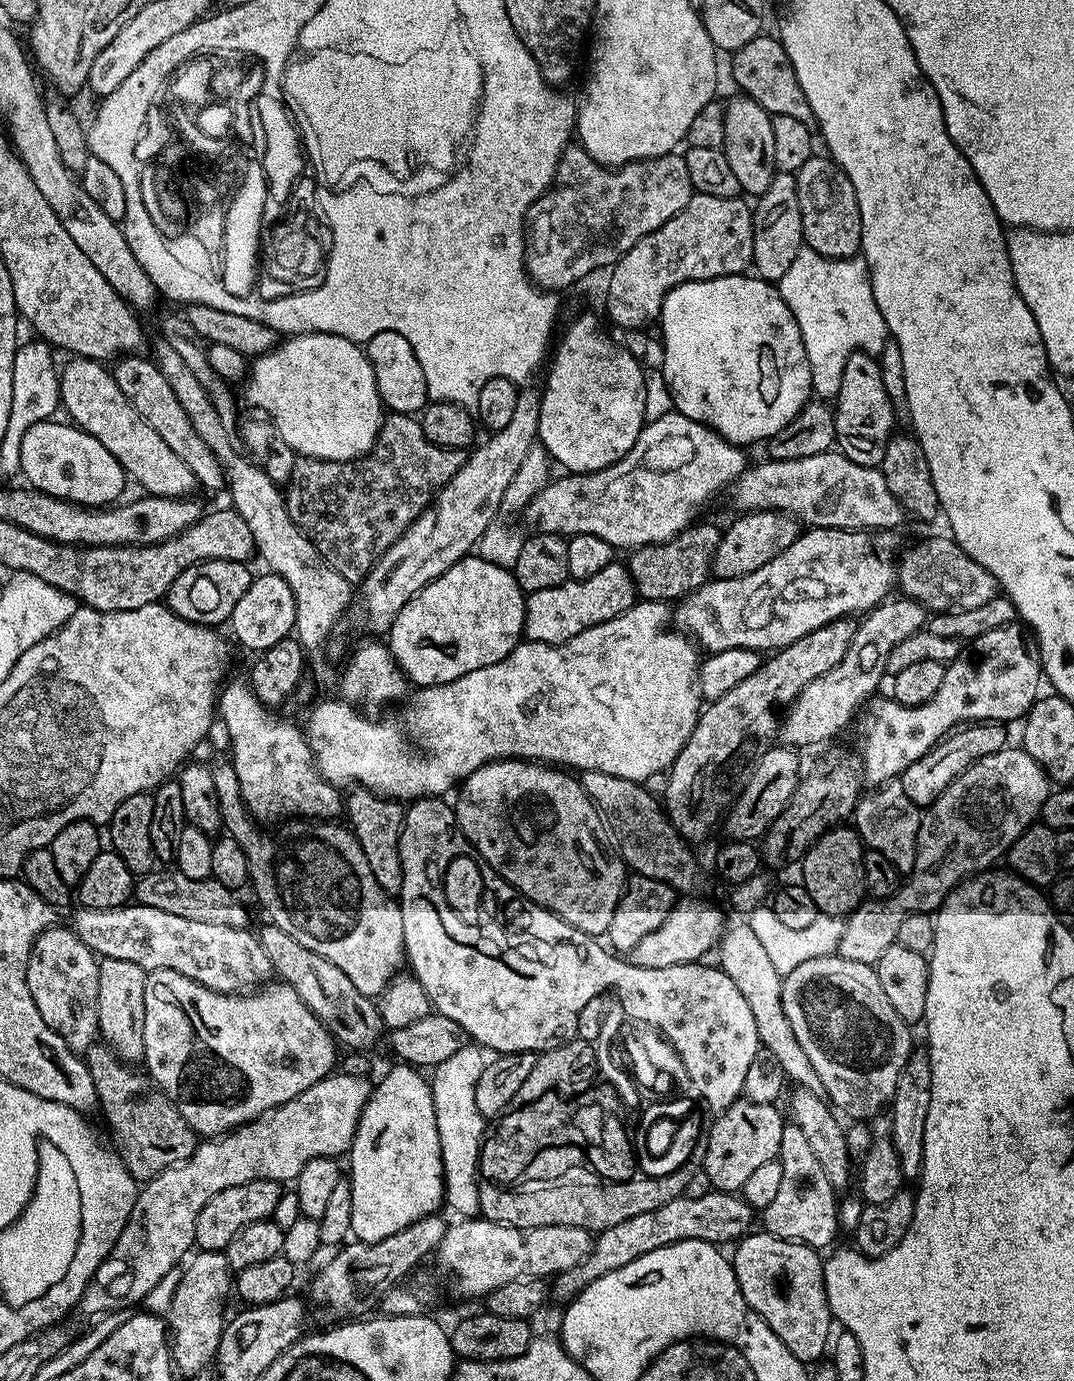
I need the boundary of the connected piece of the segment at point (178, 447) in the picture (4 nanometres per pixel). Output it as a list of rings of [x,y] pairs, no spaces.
[[[128,354],[115,361],[116,368],[111,369],[111,374],[116,380],[118,390],[126,394],[130,406],[138,410],[140,417],[150,426],[154,426],[154,430],[158,430],[158,438],[162,438],[162,442],[166,442],[166,446],[170,446],[170,450],[174,450],[174,454],[178,454],[178,458],[182,458],[182,462],[190,466],[190,470],[196,475],[197,485],[201,489],[223,489],[225,487],[224,471],[218,458],[194,430],[186,410],[182,408],[182,402],[178,402],[178,398],[174,396],[174,390],[170,390],[170,382],[166,382],[166,378],[158,370],[156,363],[149,357],[147,360],[146,357],[140,355]]]

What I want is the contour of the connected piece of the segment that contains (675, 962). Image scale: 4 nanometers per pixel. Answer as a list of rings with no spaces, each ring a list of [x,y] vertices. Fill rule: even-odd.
[[[680,898],[673,903],[672,909],[666,914],[662,926],[638,946],[634,946],[626,954],[628,963],[635,968],[644,968],[652,973],[654,970],[662,970],[670,966],[692,966],[697,962],[703,961],[708,951],[717,947],[720,937],[726,927],[726,919],[712,904],[707,904],[704,900],[688,900],[692,898]]]

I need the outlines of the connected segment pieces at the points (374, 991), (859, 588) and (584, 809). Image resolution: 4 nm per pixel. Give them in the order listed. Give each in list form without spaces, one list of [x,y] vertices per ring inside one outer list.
[[[231,763],[215,765],[212,777],[221,825],[227,835],[234,837],[246,851],[249,881],[267,914],[265,917],[296,942],[306,946],[306,950],[314,950],[314,954],[322,954],[322,958],[334,962],[334,966],[338,966],[338,970],[342,970],[342,974],[346,974],[362,994],[379,997],[380,991],[406,964],[402,910],[399,903],[384,892],[378,882],[374,882],[370,862],[366,862],[366,854],[362,854],[362,846],[353,832],[340,822],[290,820],[272,836],[246,811],[238,790],[238,774],[234,774]]]
[[[809,527],[754,574],[729,580],[712,578],[697,592],[683,597],[674,608],[675,627],[708,654],[731,648],[775,650],[798,642],[818,626],[855,617],[855,612],[867,614],[889,599],[888,591],[897,583],[897,561],[891,560],[896,540],[892,536]]]
[[[493,760],[490,764],[483,764],[474,774],[470,774],[459,785],[460,797],[454,800],[454,811],[456,813],[456,824],[460,827],[464,837],[486,858],[486,862],[507,882],[511,888],[516,889],[521,896],[533,900],[538,906],[549,908],[558,918],[562,918],[570,926],[582,930],[588,936],[603,937],[610,926],[610,918],[614,918],[614,910],[620,901],[620,895],[624,892],[626,883],[626,865],[610,835],[609,825],[599,808],[593,804],[592,799],[586,794],[579,779],[567,771],[556,766],[549,766],[544,762],[533,762],[531,760]]]

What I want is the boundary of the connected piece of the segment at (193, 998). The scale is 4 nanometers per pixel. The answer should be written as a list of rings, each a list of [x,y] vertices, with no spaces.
[[[154,970],[148,973],[146,982],[146,1026],[144,1027],[144,1059],[143,1063],[148,1064],[147,1075],[156,1079],[155,1087],[163,1092],[172,1101],[177,1110],[186,1118],[186,1122],[204,1138],[215,1138],[224,1135],[225,1132],[232,1131],[233,1128],[240,1128],[243,1124],[248,1124],[252,1120],[257,1120],[264,1112],[269,1112],[271,1108],[282,1106],[298,1094],[310,1090],[314,1082],[322,1078],[333,1075],[338,1064],[338,1045],[336,1039],[329,1034],[327,1026],[312,1011],[298,994],[288,984],[283,982],[268,982],[263,986],[247,993],[231,996],[225,992],[215,992],[190,978],[186,974],[178,974],[174,970]]]

